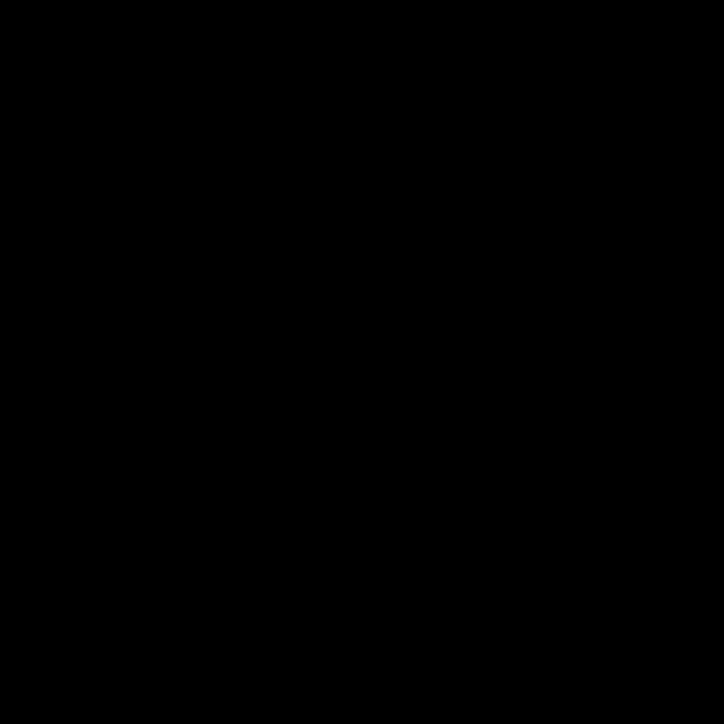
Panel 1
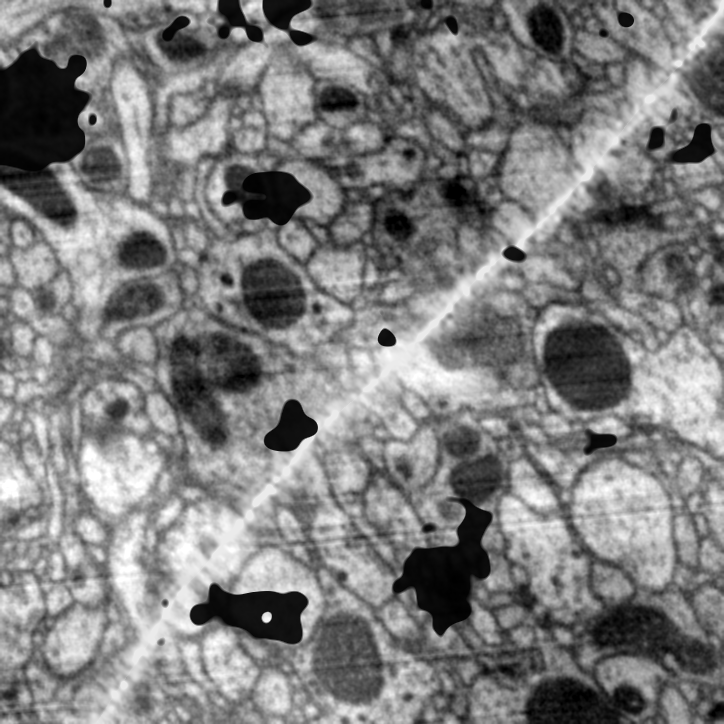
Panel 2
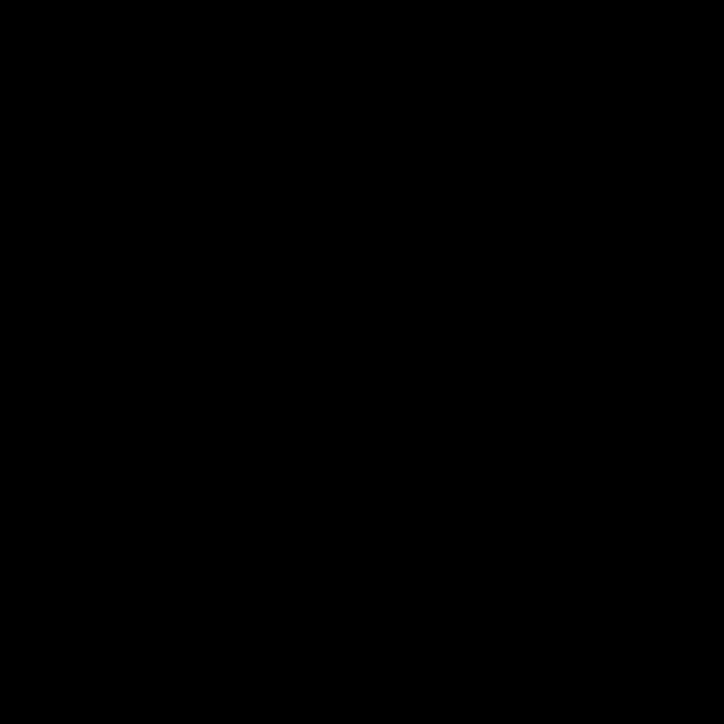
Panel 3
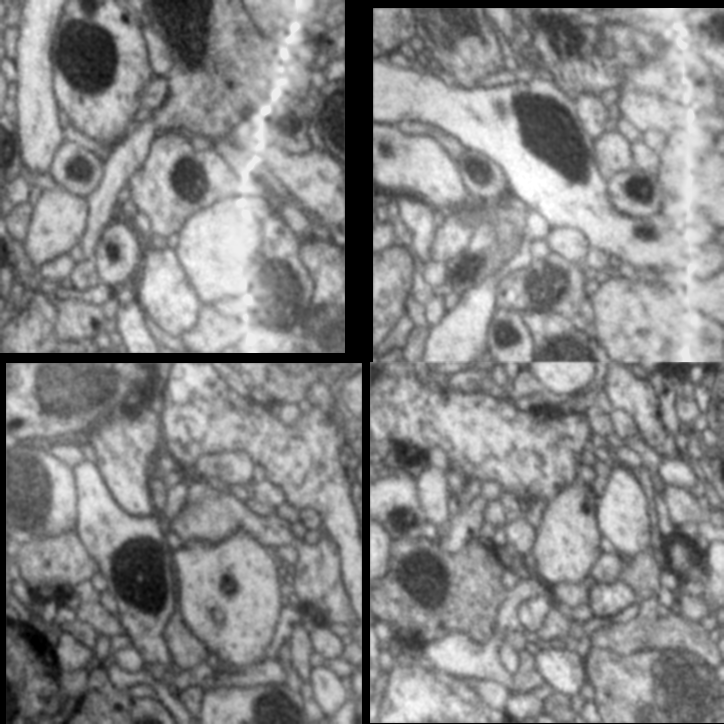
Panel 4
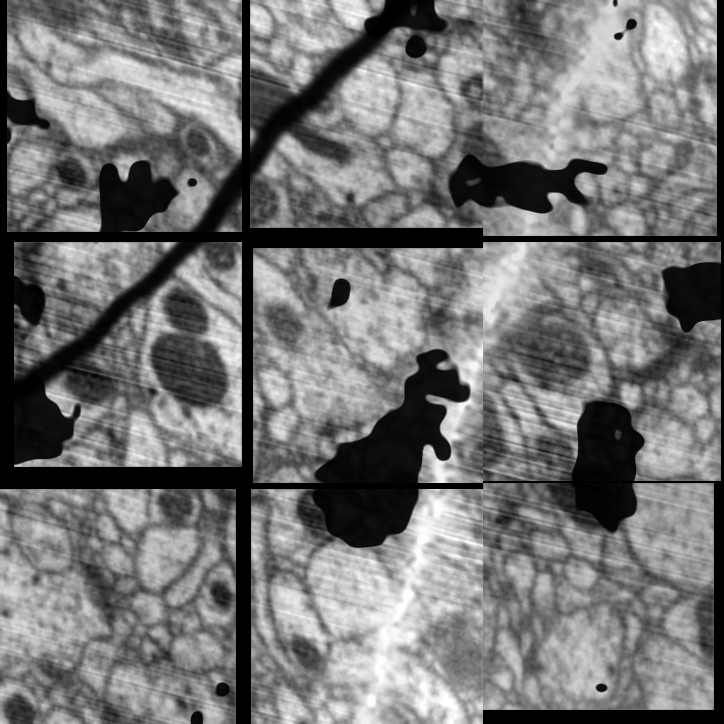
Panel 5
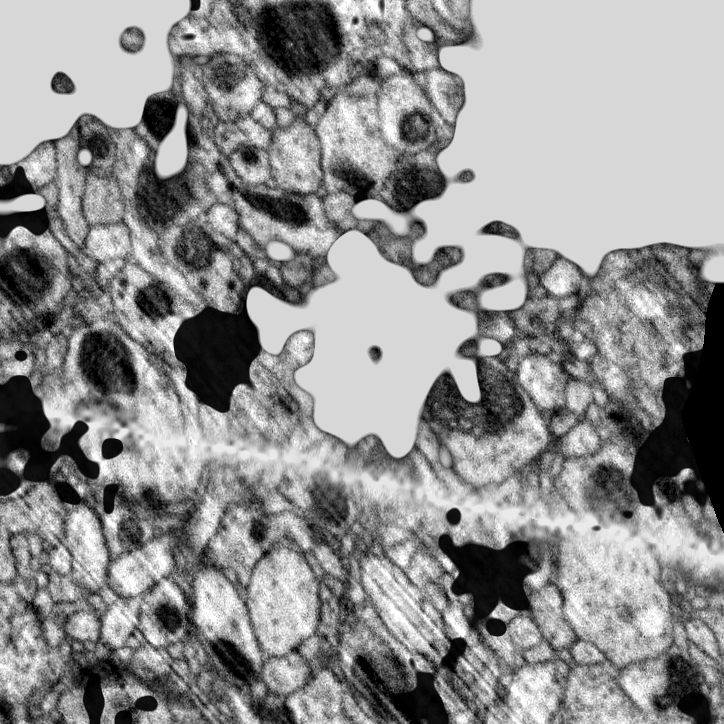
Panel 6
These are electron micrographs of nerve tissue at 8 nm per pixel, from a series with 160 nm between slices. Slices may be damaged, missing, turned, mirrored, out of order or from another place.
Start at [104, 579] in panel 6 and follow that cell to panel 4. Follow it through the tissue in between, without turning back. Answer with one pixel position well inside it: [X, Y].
[453, 346]

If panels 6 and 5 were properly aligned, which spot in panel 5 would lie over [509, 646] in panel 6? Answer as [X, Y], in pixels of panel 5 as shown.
[572, 586]

